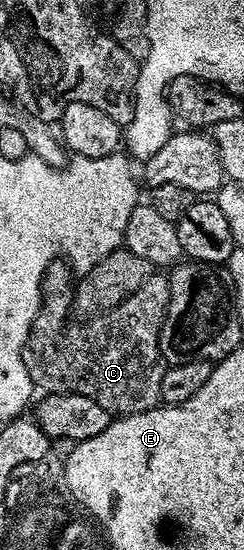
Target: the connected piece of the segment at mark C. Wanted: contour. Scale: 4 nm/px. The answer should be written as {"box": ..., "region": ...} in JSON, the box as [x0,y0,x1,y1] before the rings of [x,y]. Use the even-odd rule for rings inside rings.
{"box":[23,263,168,416],"region":[[[60,263],[50,264],[41,280],[41,309],[23,350],[25,369],[33,385],[45,394],[70,392],[83,394],[83,398],[95,398],[95,402],[111,414],[130,416],[158,407],[167,367],[159,350],[159,330],[167,314],[168,275],[155,274],[147,278],[135,294],[110,312],[98,315],[92,321],[93,328],[88,328],[85,322],[69,324],[75,288],[71,280],[69,284],[70,269]],[[140,300],[157,313],[137,312],[136,303]]]}

